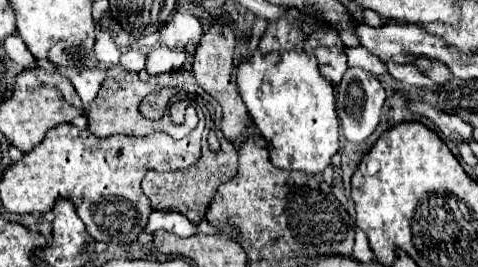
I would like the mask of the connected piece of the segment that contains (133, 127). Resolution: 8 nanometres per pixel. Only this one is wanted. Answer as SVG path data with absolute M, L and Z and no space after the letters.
M173 70L171 72L162 73L159 74L159 76L151 76L147 82L143 82L137 72L129 72L129 78L127 78L127 74L125 74L125 78L121 78L121 76L109 78L109 80L101 86L97 98L89 104L89 110L87 110L89 126L87 126L87 130L91 130L91 132L93 132L95 136L99 136L99 138L111 136L111 134L131 134L131 136L145 136L145 134L149 134L153 122L147 120L147 118L143 118L143 116L139 114L137 106L139 106L139 102L141 102L147 94L157 92L157 90L160 90L163 86L166 87L167 80L168 87L183 87L189 73L182 72L181 70Z

